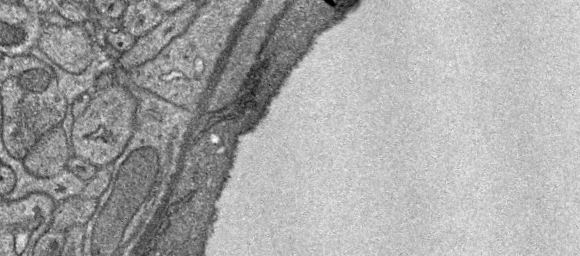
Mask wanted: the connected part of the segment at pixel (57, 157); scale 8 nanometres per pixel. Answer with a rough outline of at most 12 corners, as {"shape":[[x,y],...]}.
{"shape":[[58,125],[38,139],[22,162],[48,178],[69,159]]}

